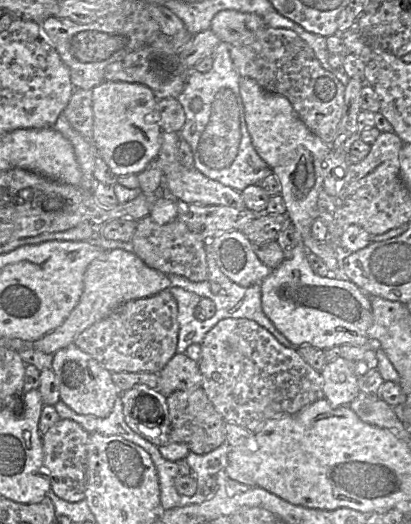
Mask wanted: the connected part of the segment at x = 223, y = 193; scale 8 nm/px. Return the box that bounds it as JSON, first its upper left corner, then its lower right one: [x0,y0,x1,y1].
[155,132,244,209]

